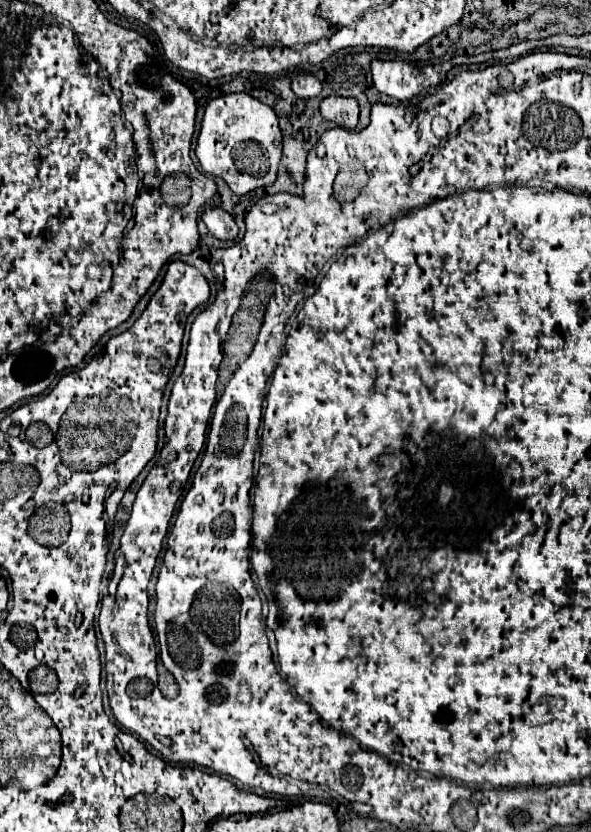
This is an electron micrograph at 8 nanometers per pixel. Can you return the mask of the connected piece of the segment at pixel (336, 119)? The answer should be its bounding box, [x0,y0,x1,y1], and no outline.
[320,95,360,129]

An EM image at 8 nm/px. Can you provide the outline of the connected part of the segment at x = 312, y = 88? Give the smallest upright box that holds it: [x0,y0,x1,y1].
[292,73,322,99]

